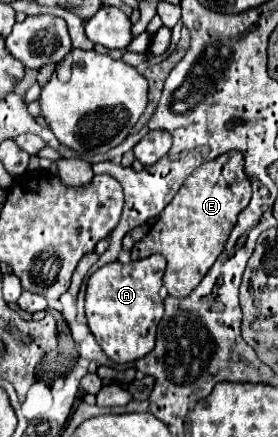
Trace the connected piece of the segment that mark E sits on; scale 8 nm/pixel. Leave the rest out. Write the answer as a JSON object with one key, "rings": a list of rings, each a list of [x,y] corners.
{"rings":[[[226,152],[196,168],[172,202],[162,210],[150,232],[134,244],[132,260],[140,260],[156,252],[166,258],[168,268],[164,273],[163,285],[168,296],[188,296],[224,250],[238,214],[248,206],[252,196],[252,186],[244,174],[242,162],[244,158],[240,152]]]}

